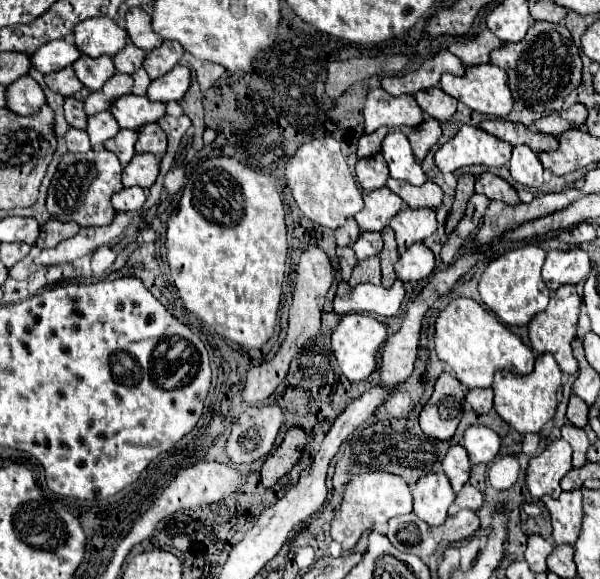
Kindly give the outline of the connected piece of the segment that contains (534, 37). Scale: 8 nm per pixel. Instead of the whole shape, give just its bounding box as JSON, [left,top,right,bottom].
[491,22,581,116]

